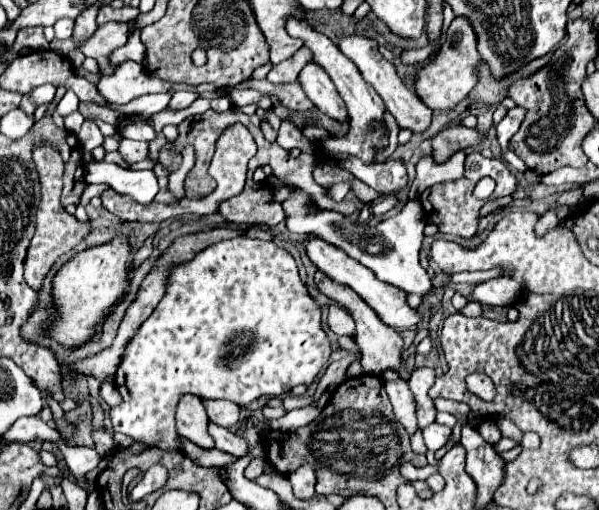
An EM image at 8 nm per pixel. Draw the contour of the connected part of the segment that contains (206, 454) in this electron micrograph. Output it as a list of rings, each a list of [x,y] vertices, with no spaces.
[[[179,437],[179,439],[183,441],[183,453],[187,453],[201,467],[223,467],[227,463],[237,461],[235,457],[231,457],[229,453],[223,453],[219,449],[203,449],[195,443],[189,443],[185,437]]]

